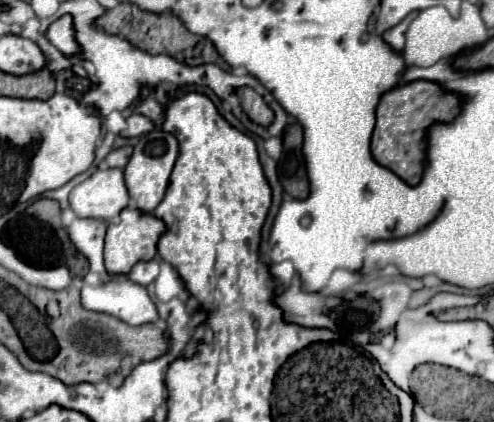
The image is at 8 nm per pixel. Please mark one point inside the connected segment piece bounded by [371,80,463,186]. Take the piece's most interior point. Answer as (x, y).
(404, 115)

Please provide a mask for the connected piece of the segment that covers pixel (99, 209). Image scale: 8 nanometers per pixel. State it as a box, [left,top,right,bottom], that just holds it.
[69,168,129,220]

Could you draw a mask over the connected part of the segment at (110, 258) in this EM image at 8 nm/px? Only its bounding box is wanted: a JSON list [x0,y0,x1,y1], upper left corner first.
[105,208,165,274]

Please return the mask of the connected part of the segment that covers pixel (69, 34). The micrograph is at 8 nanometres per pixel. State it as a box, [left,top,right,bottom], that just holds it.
[47,16,79,56]

